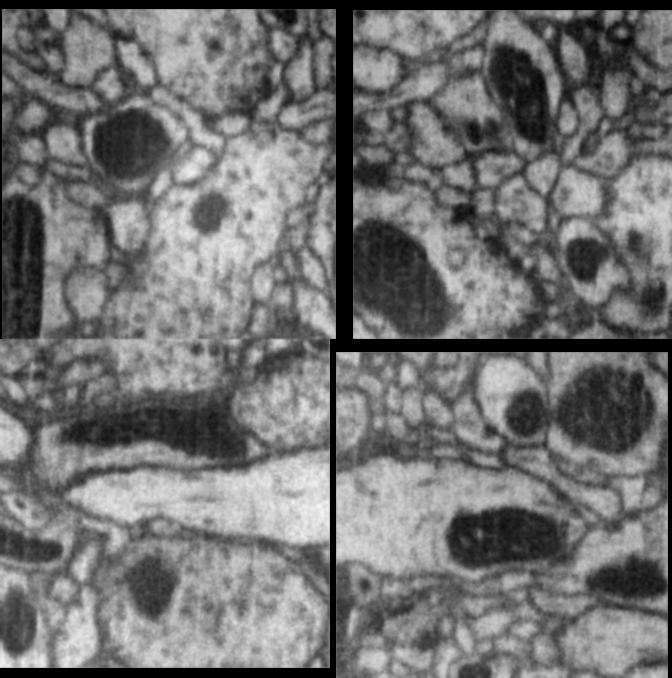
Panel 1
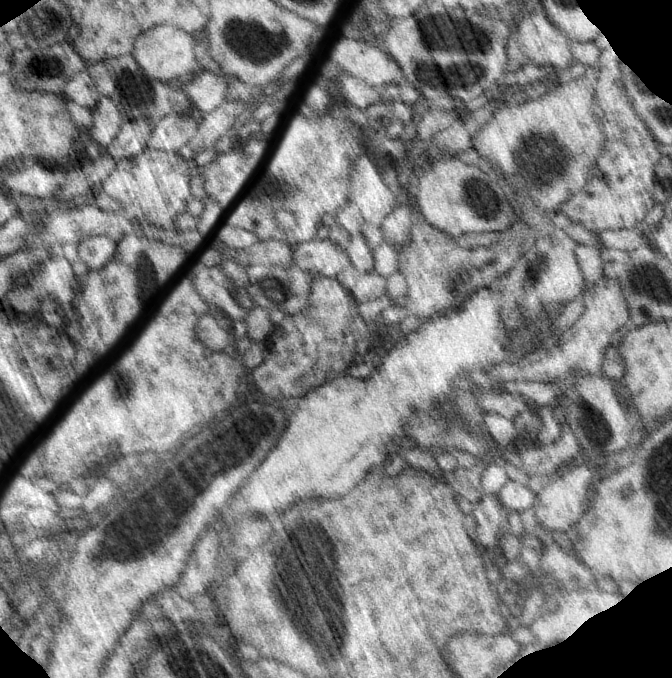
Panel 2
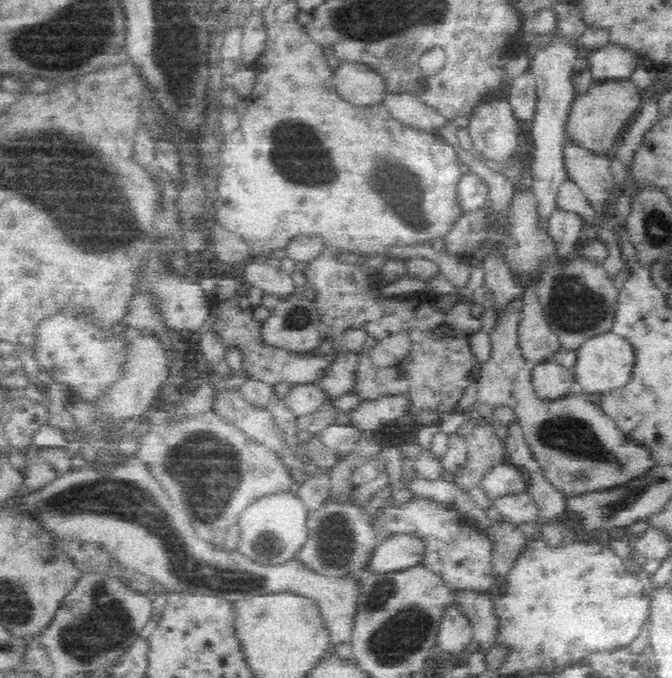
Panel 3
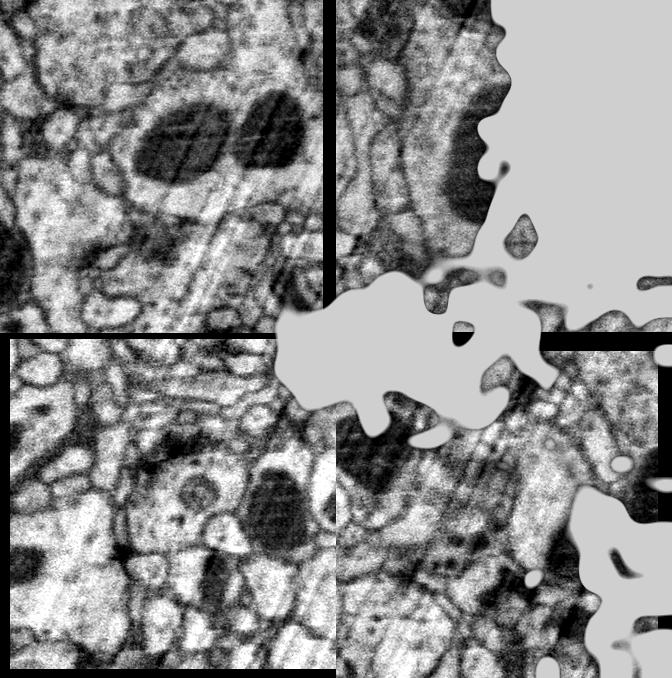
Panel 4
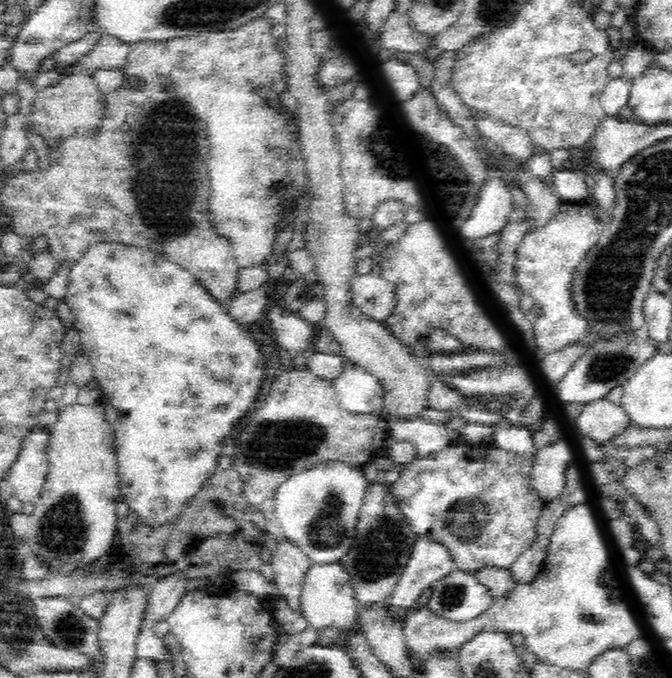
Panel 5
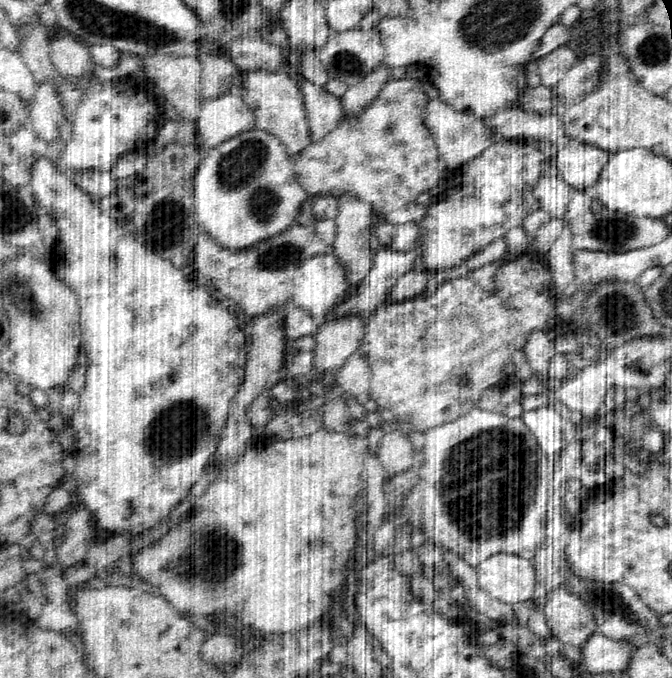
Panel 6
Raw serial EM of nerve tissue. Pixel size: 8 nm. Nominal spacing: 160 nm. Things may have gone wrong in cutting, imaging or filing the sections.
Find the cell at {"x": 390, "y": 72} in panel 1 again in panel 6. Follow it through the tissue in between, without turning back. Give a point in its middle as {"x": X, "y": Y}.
{"x": 635, "y": 182}

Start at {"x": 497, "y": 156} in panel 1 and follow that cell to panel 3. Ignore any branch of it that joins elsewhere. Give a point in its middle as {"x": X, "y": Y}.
{"x": 520, "y": 508}

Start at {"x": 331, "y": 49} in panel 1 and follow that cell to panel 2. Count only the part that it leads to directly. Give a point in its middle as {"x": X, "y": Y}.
{"x": 127, "y": 83}

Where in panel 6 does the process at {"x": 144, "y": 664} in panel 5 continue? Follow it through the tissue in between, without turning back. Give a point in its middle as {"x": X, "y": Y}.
{"x": 2, "y": 68}

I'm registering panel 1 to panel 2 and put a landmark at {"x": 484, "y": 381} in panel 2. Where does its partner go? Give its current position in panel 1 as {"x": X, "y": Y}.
{"x": 419, "y": 549}

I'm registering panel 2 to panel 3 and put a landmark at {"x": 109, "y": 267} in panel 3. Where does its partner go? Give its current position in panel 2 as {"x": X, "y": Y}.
{"x": 339, "y": 487}

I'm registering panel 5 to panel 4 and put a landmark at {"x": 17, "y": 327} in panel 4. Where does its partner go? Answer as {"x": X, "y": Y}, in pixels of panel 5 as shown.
{"x": 591, "y": 371}

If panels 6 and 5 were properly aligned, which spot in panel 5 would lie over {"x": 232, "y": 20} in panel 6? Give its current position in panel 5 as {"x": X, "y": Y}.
{"x": 367, "y": 671}

